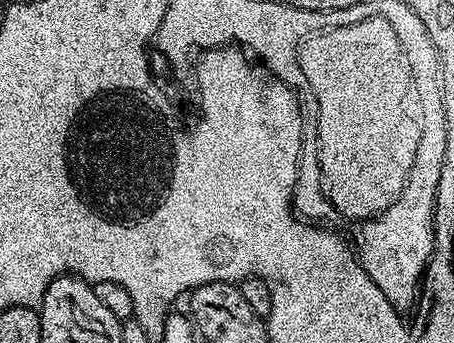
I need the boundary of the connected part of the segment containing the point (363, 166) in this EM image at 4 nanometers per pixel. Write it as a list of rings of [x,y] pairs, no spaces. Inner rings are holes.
[[[365,17],[353,25],[314,32],[299,47],[299,64],[317,96],[319,120],[313,128],[313,142],[327,200],[347,219],[373,219],[397,201],[407,184],[409,169],[413,169],[413,157],[417,157],[421,121],[411,82],[413,64],[405,58],[401,41],[385,17]]]

